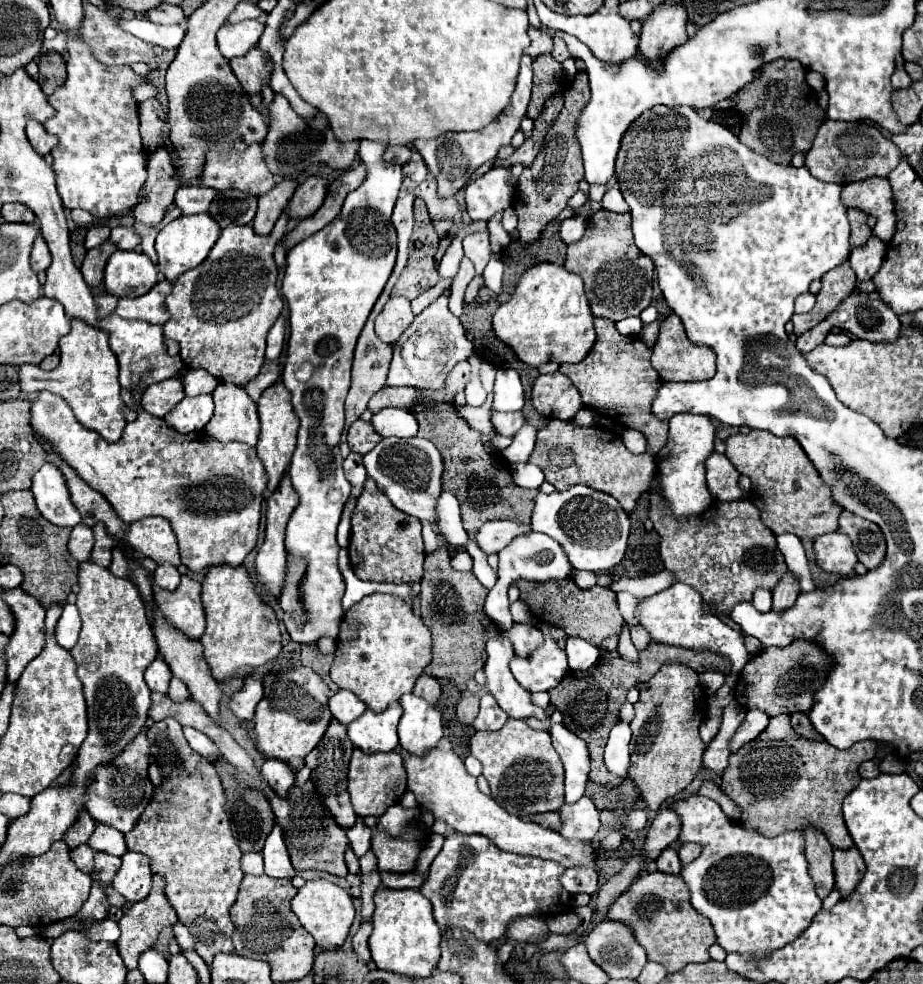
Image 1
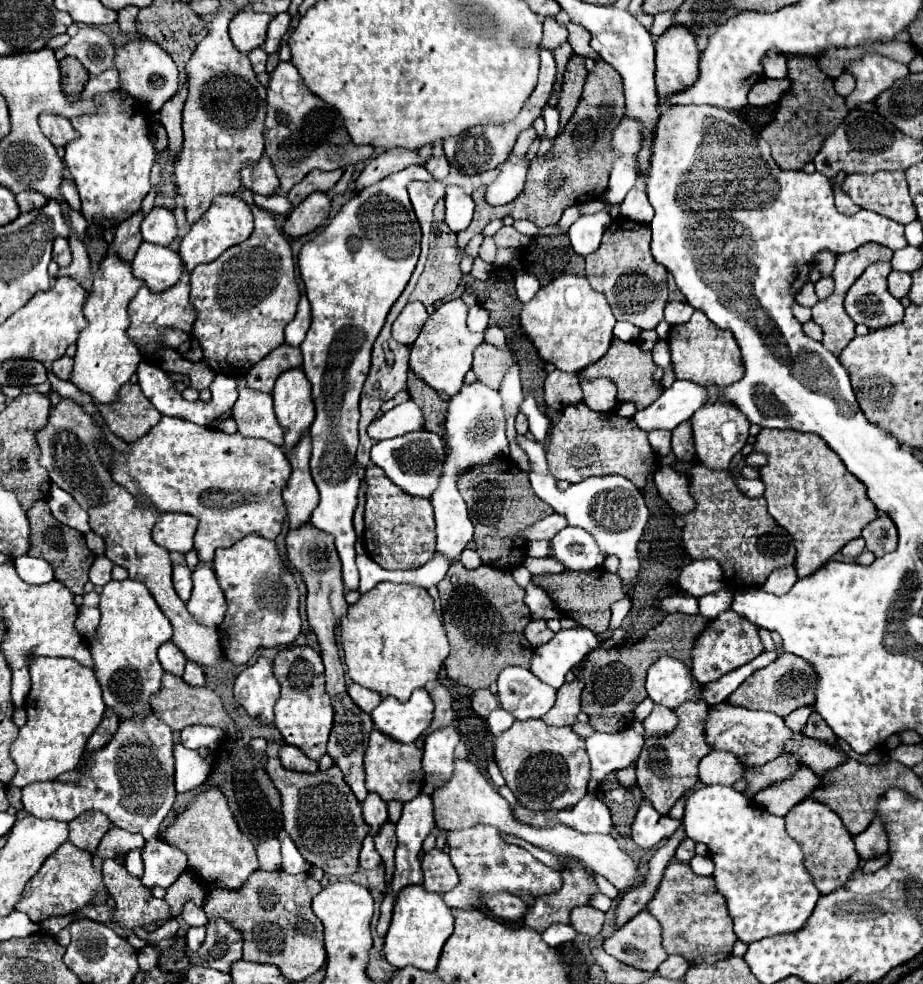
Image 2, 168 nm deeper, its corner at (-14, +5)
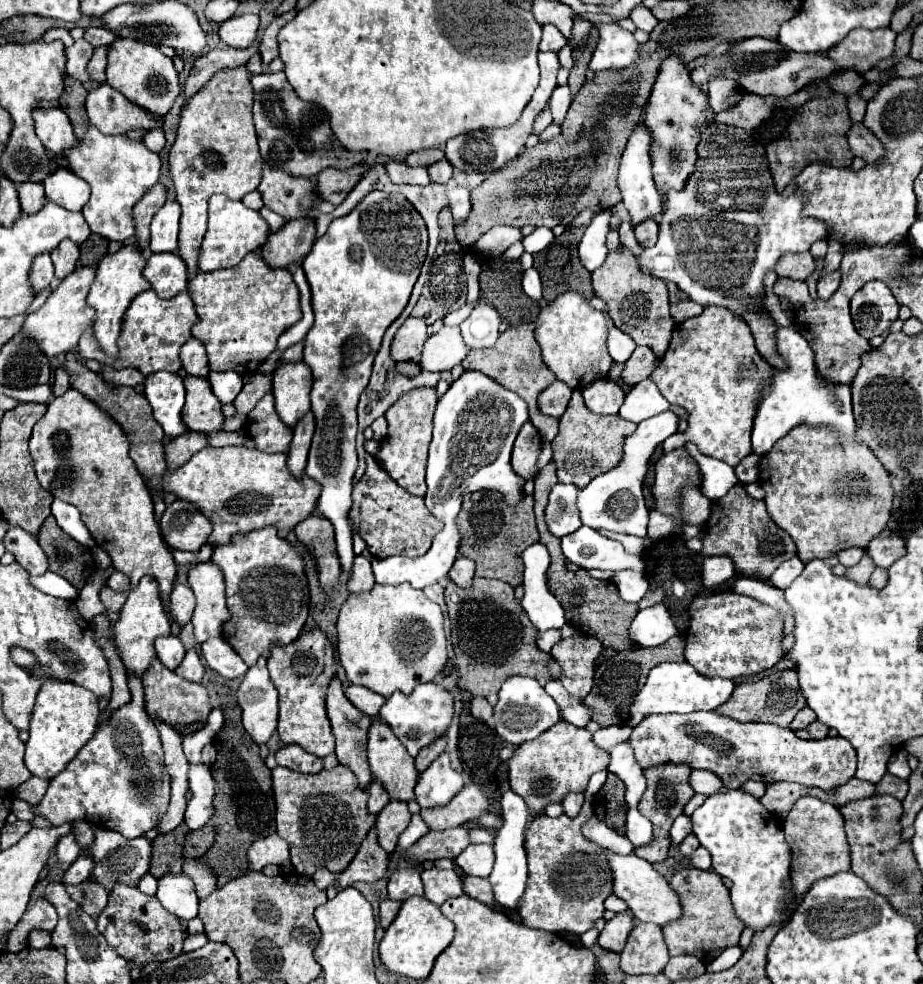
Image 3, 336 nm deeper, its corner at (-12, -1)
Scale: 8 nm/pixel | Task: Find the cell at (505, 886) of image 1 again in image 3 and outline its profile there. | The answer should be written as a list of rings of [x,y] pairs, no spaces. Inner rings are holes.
[[[461,826],[441,832],[427,832],[419,842],[413,844],[413,850],[409,850],[409,858],[413,858],[413,866],[417,866],[419,860],[437,860],[437,858],[455,860],[467,846],[469,836],[467,830]]]

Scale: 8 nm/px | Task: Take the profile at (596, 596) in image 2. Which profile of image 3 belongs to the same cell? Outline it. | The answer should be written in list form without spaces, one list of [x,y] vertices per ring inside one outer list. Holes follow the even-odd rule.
[[[549,462],[541,472],[539,476],[535,478],[535,516],[537,516],[537,528],[539,528],[539,534],[541,534],[541,544],[547,546],[549,554],[551,554],[551,566],[549,566],[549,588],[551,592],[555,592],[557,600],[561,602],[563,610],[565,610],[565,616],[567,616],[567,622],[577,630],[577,632],[583,632],[583,634],[591,634],[595,636],[597,640],[601,640],[601,644],[605,648],[613,648],[617,652],[625,652],[625,650],[635,650],[639,648],[637,644],[633,644],[633,640],[629,638],[629,626],[633,622],[633,618],[637,616],[639,612],[639,606],[637,604],[627,604],[619,598],[617,594],[617,588],[615,584],[611,582],[601,582],[601,580],[595,580],[591,578],[585,570],[577,570],[577,572],[569,572],[567,570],[567,560],[561,552],[561,540],[557,536],[553,536],[549,530],[547,530],[547,524],[545,524],[545,506],[547,506],[547,496],[549,496],[549,490],[557,484],[557,468],[555,468],[555,462]]]

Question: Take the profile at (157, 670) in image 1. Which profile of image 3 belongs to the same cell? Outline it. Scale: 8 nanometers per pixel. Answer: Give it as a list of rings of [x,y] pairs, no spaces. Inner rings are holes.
[[[171,634],[171,636],[165,636],[165,638],[157,638],[155,640],[155,652],[157,652],[157,658],[169,668],[169,670],[175,670],[183,656],[185,656],[185,648],[183,648],[183,642],[179,640],[179,636]]]

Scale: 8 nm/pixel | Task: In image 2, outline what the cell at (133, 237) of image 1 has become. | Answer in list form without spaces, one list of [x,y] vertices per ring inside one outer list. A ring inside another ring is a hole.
[[[153,208],[141,222],[141,234],[145,242],[169,246],[177,238],[177,226],[171,210]]]

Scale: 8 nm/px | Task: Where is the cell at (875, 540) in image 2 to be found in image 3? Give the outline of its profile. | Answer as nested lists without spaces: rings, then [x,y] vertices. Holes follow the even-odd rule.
[[[883,530],[877,538],[869,542],[867,552],[879,568],[889,568],[897,558],[905,554],[905,540],[889,530]]]

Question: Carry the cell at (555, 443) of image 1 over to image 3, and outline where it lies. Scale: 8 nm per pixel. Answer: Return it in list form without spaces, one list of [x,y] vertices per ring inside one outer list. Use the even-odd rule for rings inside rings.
[[[573,390],[567,412],[561,416],[557,438],[551,442],[553,462],[557,464],[557,478],[563,484],[575,484],[585,488],[595,476],[617,466],[623,454],[623,442],[635,432],[637,424],[623,420],[621,416],[593,414],[585,402],[581,390]]]

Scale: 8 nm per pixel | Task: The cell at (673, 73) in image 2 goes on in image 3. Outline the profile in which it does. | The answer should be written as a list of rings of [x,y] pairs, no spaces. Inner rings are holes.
[[[675,56],[661,64],[661,72],[653,86],[649,106],[645,108],[643,124],[651,130],[651,164],[657,192],[665,198],[665,190],[683,190],[697,162],[699,128],[707,124],[707,96],[691,82],[689,70]]]

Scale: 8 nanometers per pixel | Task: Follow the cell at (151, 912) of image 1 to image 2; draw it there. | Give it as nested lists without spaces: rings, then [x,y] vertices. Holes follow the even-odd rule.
[[[183,872],[183,876],[179,876],[175,880],[175,884],[171,884],[171,888],[167,888],[167,894],[163,896],[163,900],[167,900],[167,904],[171,908],[171,916],[177,918],[187,900],[201,906],[205,896],[207,896],[205,888],[195,878],[191,878],[187,872]]]

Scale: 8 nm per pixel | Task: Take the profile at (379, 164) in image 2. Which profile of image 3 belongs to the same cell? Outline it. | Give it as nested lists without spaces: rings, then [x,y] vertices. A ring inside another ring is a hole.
[[[419,150],[419,152],[409,154],[405,162],[409,166],[431,166],[431,164],[435,164],[435,162],[439,162],[443,158],[445,158],[443,150]]]

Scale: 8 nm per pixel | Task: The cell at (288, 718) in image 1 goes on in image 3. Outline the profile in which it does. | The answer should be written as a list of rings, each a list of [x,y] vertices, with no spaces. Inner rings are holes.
[[[321,630],[303,632],[291,644],[277,644],[267,658],[271,682],[279,692],[279,726],[277,732],[285,744],[299,744],[303,750],[325,758],[335,752],[335,738],[331,722],[325,712],[325,696],[329,682],[337,674],[337,662],[333,660],[333,644]]]

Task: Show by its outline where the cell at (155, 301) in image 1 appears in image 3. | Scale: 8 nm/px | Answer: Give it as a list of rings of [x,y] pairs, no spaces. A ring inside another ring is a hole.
[[[153,290],[141,292],[133,298],[127,314],[123,316],[123,328],[119,334],[119,354],[107,356],[101,346],[93,344],[93,326],[85,330],[85,334],[79,340],[79,354],[87,360],[97,360],[107,366],[119,368],[137,368],[143,374],[153,374],[159,370],[167,372],[179,372],[181,360],[179,360],[179,348],[191,338],[193,324],[199,322],[199,316],[195,312],[195,304],[187,292],[177,294],[175,298],[163,300]]]

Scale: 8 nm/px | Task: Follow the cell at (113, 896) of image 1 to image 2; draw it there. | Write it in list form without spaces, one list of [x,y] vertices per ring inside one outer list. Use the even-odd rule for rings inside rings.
[[[103,860],[103,882],[117,906],[115,920],[129,930],[135,932],[137,926],[143,928],[153,922],[167,922],[171,918],[169,906],[155,898],[151,890],[145,888],[139,878],[131,876],[117,860]]]

